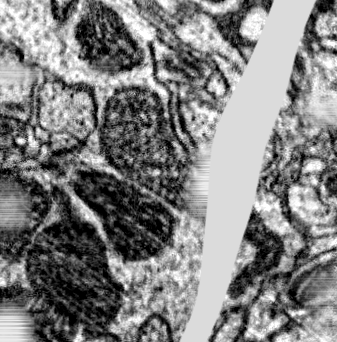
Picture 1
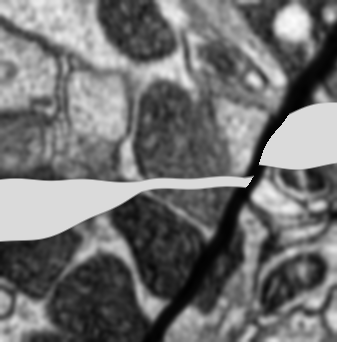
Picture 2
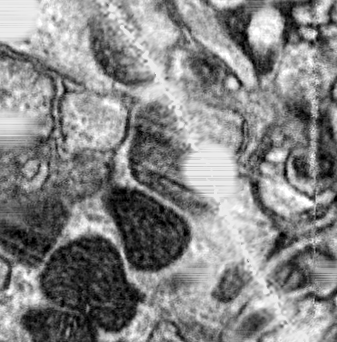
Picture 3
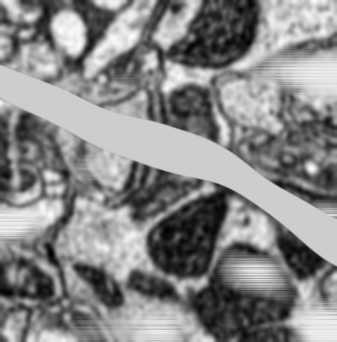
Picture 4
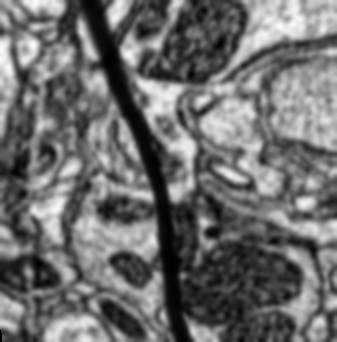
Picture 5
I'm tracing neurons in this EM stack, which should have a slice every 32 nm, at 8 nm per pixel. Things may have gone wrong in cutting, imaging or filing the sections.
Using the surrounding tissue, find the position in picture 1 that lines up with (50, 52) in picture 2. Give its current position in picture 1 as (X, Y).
(27, 63)

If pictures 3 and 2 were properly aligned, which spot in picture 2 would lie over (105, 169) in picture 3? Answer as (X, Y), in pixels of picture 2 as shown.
(111, 160)

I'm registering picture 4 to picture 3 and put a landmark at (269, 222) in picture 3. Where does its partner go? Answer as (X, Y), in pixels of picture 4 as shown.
(59, 234)

